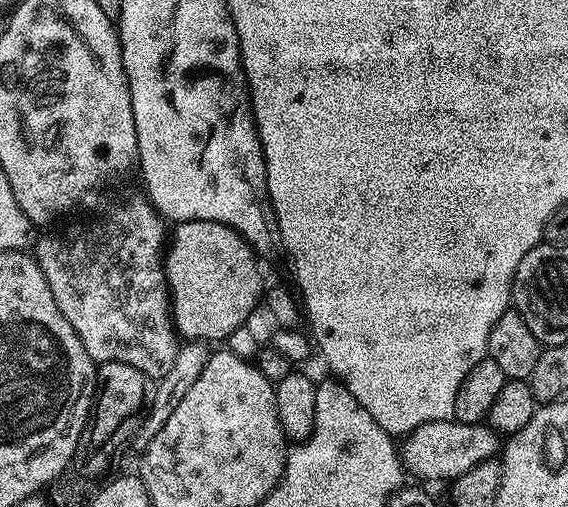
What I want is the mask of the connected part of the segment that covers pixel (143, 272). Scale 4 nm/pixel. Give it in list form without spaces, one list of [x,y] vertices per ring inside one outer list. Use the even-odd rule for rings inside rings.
[[[143,203],[132,204],[114,213],[97,232],[78,237],[68,252],[64,252],[64,244],[60,240],[40,240],[34,255],[42,274],[46,274],[46,282],[50,282],[50,294],[54,294],[58,310],[62,310],[66,322],[74,326],[82,346],[86,346],[86,354],[100,364],[117,360],[126,366],[134,366],[134,370],[142,370],[142,374],[159,382],[170,366],[174,366],[178,334],[170,317],[170,294],[162,271],[166,224],[151,203]]]

